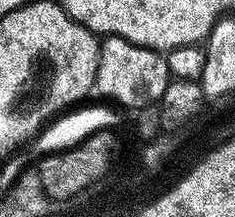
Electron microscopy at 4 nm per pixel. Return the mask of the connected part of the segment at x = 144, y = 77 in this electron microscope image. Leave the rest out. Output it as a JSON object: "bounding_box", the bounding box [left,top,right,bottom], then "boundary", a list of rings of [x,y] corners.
{"bounding_box":[95,36,172,108],"boundary":[[[107,36],[100,41],[95,90],[112,98],[112,103],[120,102],[123,106],[133,108],[150,106],[162,99],[165,88],[172,81],[167,59],[160,51],[138,46],[118,36]]]}

